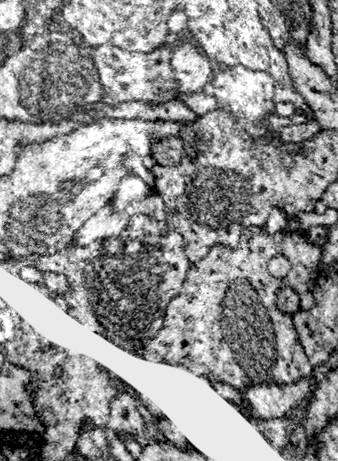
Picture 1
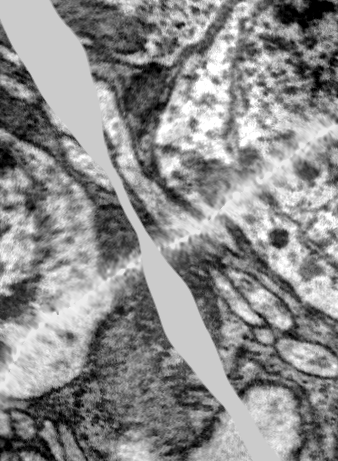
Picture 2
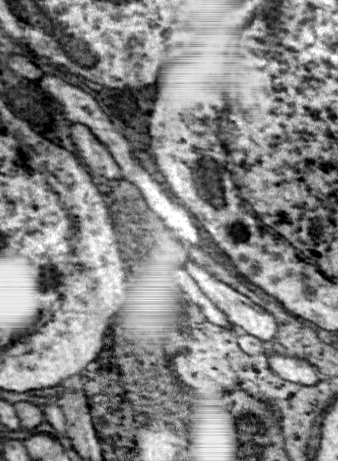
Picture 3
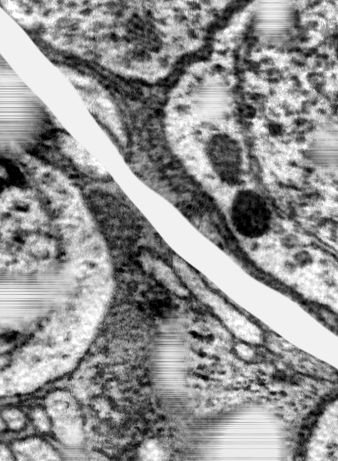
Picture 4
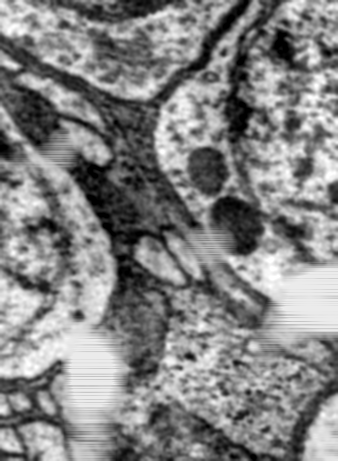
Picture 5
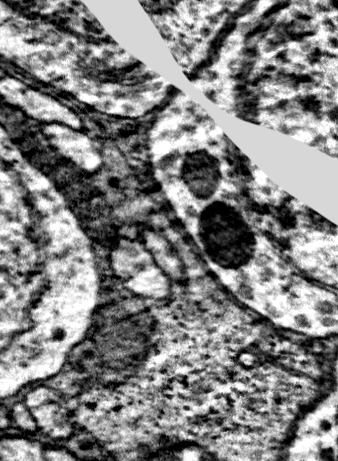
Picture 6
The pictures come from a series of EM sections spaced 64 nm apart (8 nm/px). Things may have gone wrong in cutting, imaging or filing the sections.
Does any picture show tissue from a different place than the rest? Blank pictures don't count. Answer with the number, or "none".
1

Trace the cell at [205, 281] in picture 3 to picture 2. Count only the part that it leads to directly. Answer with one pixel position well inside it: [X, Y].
[278, 317]

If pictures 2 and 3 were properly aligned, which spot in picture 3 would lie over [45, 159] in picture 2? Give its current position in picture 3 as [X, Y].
[60, 148]

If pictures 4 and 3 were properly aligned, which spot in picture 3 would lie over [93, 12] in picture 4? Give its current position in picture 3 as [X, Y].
[78, 28]

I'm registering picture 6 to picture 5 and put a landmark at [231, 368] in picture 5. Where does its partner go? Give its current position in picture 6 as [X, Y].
[222, 379]

